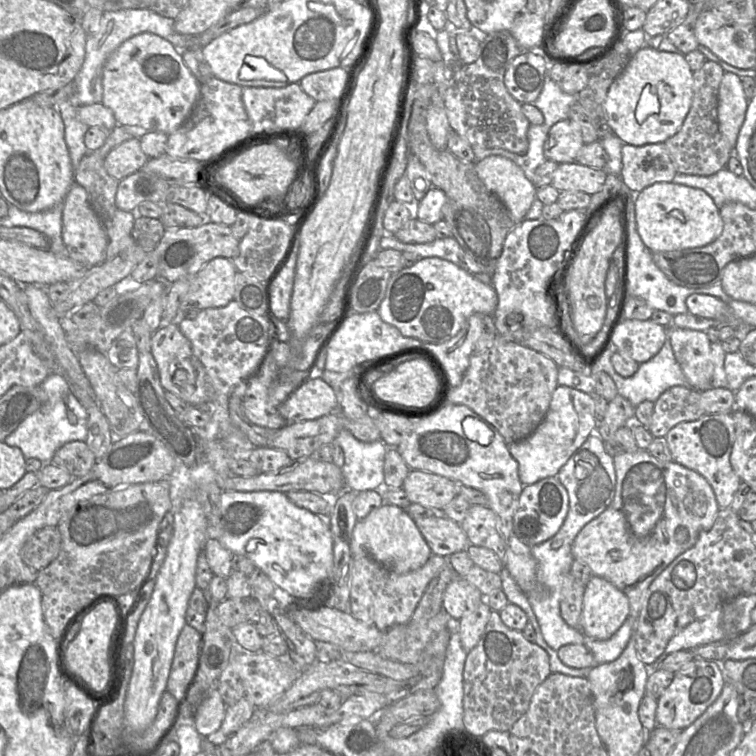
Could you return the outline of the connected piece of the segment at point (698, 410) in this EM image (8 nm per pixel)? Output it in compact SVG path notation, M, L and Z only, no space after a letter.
M674 386L666 390L654 402L648 431L654 438L665 437L677 424L702 417L706 412L701 407L701 392L685 386Z

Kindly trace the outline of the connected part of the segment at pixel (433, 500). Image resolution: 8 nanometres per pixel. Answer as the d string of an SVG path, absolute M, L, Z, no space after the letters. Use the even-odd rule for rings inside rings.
M410 470L403 489L412 503L439 510L443 510L458 494L456 482L423 470Z

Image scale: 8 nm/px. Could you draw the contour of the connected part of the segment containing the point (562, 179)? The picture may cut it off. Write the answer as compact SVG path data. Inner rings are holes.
M578 162L560 163L551 185L559 191L583 191L589 195L599 192L606 180L604 169L596 169Z

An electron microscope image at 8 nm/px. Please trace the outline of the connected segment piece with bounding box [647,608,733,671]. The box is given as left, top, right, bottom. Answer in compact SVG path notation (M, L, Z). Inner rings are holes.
M721 608L717 609L707 616L705 616L702 619L696 620L686 626L684 629L682 629L680 632L678 632L676 635L674 635L670 641L668 642L663 654L658 658L656 663L654 663L650 667L650 671L656 670L659 668L659 665L662 661L664 661L669 655L682 651L682 650L693 650L696 647L710 644L716 641L721 641L727 638L733 638L733 637L727 637L726 633L721 627Z

